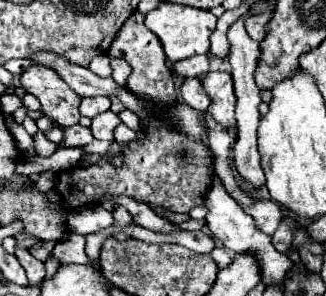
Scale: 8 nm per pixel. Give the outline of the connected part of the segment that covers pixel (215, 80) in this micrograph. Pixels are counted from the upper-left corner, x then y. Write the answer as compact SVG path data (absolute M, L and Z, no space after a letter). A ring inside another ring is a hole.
M207 72L201 78L201 84L211 98L211 104L207 112L213 116L217 124L221 124L225 130L235 130L235 94L231 86L231 74L229 72Z

